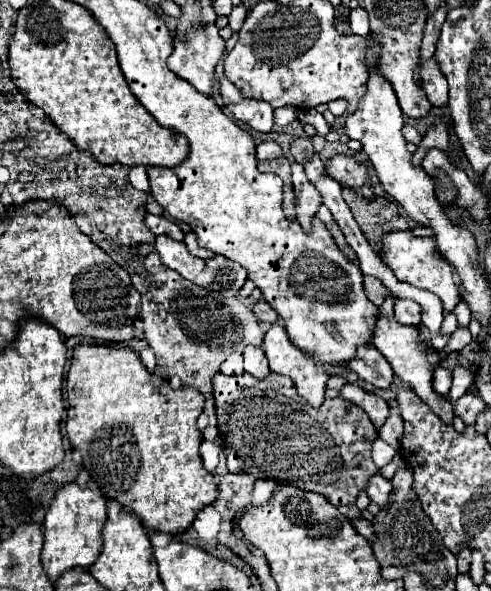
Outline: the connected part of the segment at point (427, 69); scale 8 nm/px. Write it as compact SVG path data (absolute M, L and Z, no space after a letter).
M429 59L425 67L419 67L419 75L421 75L419 85L425 91L431 105L435 107L447 105L447 79L441 75L441 71L437 71L437 61Z

